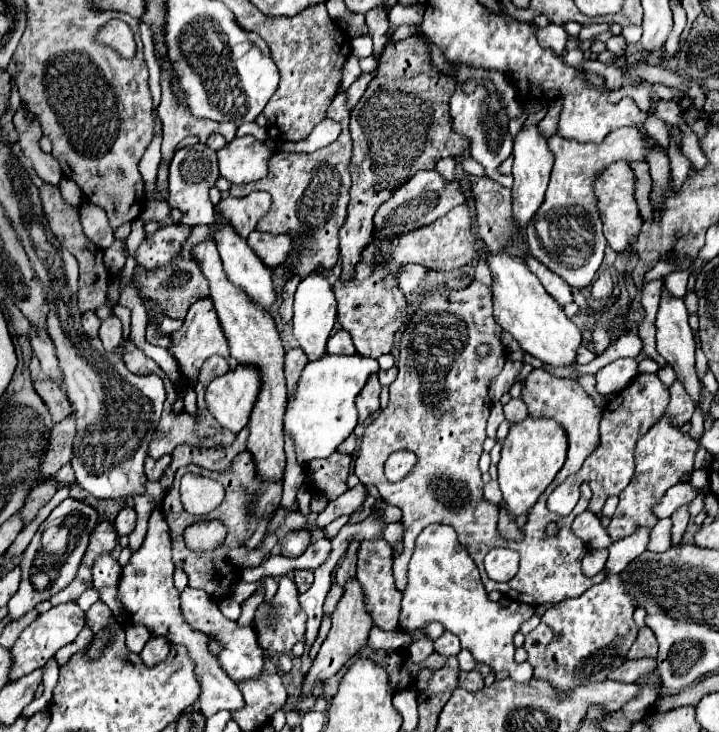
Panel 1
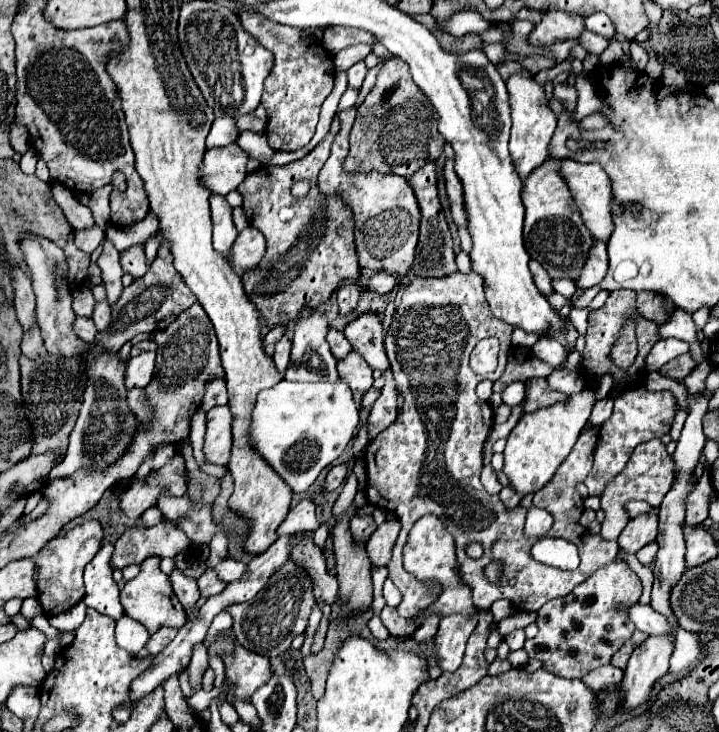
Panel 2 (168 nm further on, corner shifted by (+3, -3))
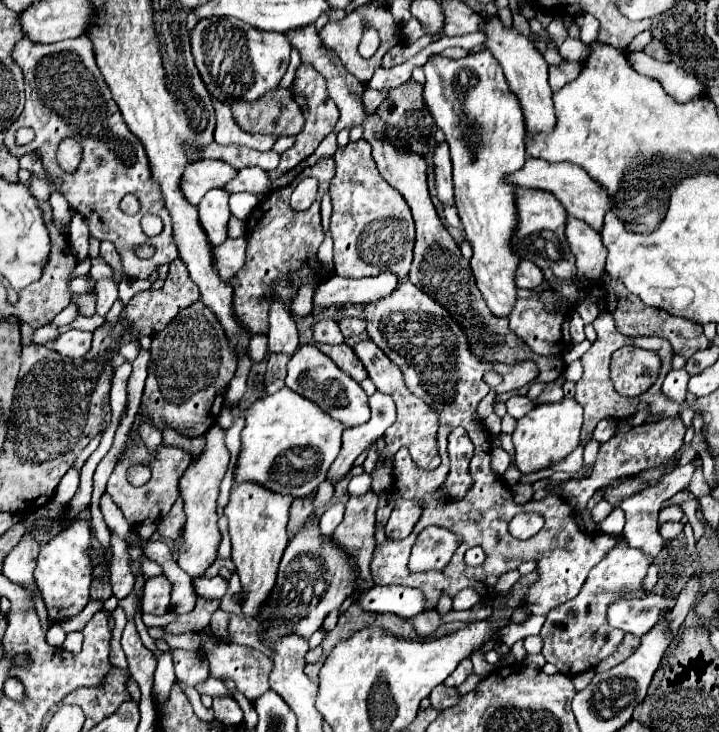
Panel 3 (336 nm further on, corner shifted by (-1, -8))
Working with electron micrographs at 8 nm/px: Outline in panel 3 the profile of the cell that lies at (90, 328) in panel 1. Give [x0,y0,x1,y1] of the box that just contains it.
[51,330,93,358]

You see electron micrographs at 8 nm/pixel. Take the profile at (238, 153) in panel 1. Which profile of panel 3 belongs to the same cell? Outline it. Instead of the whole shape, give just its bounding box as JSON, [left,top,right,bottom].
[179,160,237,206]

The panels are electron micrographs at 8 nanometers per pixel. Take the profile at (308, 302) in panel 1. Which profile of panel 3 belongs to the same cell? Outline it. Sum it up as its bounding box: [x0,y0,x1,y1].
[285,346,369,428]

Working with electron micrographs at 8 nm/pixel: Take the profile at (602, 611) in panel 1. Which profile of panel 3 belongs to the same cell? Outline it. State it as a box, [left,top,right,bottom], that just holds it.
[541,542,653,676]

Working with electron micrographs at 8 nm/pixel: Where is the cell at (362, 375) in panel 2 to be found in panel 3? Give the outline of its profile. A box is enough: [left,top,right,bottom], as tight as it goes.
[309,340,367,382]

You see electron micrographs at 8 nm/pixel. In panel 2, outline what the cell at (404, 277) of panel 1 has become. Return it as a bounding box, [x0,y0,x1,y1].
[367,273,397,293]

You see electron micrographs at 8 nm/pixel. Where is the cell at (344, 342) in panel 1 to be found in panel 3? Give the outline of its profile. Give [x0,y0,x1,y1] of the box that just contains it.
[313,320,343,344]

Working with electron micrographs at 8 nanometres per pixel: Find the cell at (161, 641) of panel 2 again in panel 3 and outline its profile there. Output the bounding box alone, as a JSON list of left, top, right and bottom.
[165,598,219,634]

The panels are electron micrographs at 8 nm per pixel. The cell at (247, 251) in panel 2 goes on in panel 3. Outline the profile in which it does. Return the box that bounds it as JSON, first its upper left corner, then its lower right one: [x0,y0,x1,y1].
[211,238,247,282]

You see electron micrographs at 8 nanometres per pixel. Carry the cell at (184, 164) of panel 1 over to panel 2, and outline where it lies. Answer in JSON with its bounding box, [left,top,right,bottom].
[145,235,165,267]

